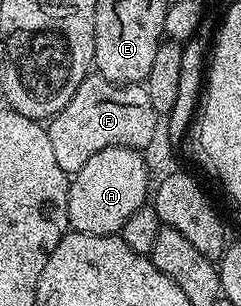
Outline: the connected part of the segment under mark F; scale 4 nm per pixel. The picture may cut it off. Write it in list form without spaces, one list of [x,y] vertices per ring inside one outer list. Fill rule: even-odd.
[[[91,74],[84,78],[84,82],[80,82],[80,90],[76,90],[76,94],[72,94],[72,102],[68,102],[68,106],[64,106],[64,110],[51,116],[48,121],[48,131],[52,138],[52,155],[60,165],[60,170],[64,170],[68,174],[79,172],[84,166],[84,162],[88,162],[88,158],[92,158],[92,154],[100,154],[100,150],[109,148],[145,149],[144,146],[153,138],[154,131],[157,128],[159,131],[160,122],[158,126],[157,119],[159,120],[159,117],[142,84],[113,84],[108,82],[108,78]]]

